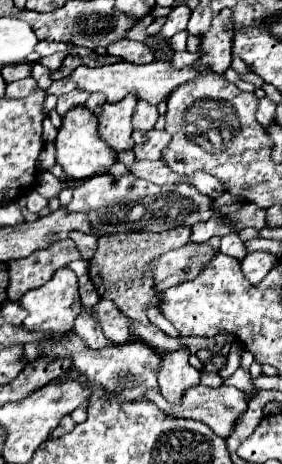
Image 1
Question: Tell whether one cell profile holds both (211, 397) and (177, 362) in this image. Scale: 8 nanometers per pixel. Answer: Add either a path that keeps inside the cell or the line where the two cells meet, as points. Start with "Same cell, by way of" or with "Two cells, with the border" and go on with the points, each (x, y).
Two cells, with the border (158, 389), (164, 396), (164, 399), (180, 404), (180, 397), (183, 397), (185, 390), (191, 388), (192, 385), (200, 384)

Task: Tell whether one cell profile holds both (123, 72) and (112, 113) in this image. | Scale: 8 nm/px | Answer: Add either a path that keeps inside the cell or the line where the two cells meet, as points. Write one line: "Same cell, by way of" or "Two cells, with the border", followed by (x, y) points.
Two cells, with the border (106, 103), (115, 103), (119, 100), (123, 100), (123, 98), (126, 98), (128, 95), (130, 95), (130, 93), (135, 93), (138, 96), (138, 99)

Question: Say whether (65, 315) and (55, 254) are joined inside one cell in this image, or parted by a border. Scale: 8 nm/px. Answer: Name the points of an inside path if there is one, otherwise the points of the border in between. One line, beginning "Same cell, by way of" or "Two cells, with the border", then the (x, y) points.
Two cells, with the border (18, 302), (25, 292), (40, 288), (51, 280), (57, 270), (67, 267)

